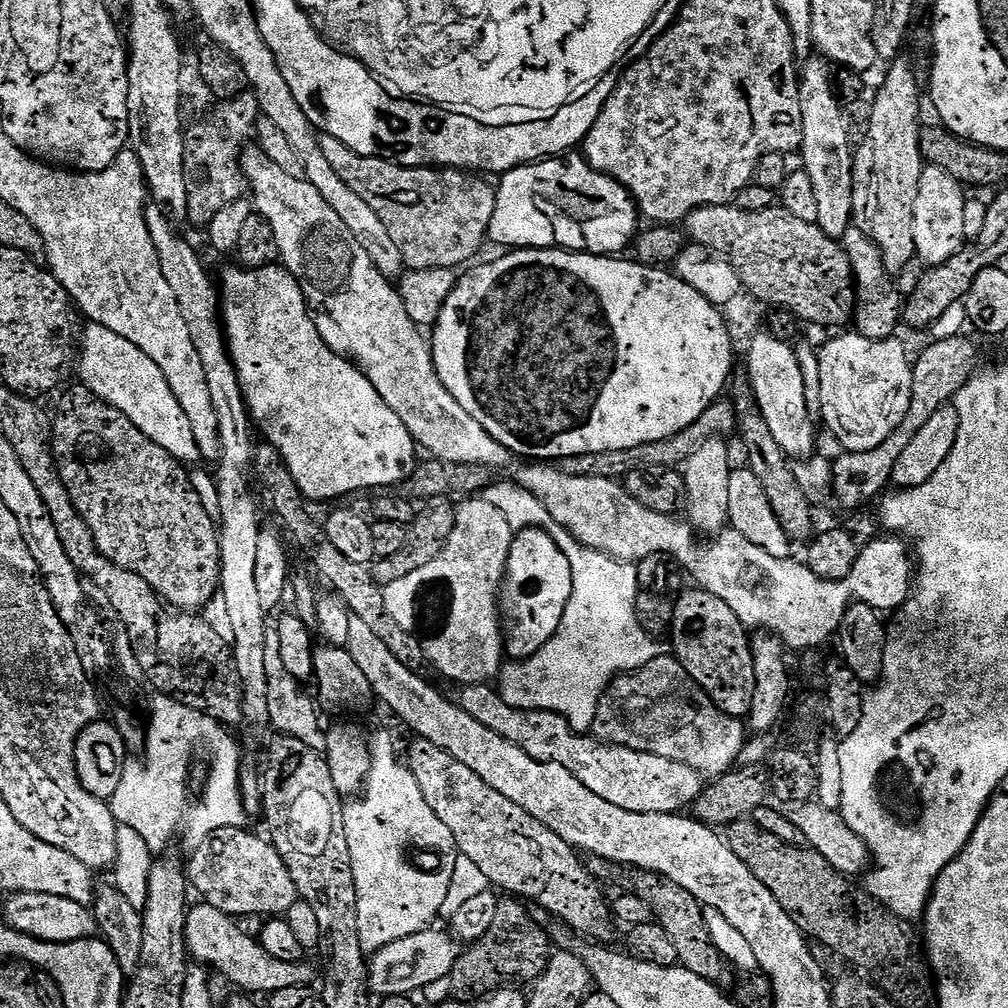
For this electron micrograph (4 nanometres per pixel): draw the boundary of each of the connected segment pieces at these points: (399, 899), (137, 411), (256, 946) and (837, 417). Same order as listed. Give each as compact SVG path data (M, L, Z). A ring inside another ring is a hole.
M380 732L371 737L370 743L375 755L362 795L344 809L346 842L350 842L350 862L358 894L358 934L360 945L368 954L390 942L398 942L398 938L425 931L431 925L428 923L440 916L458 855L454 834L450 834L442 818L426 806L426 798L422 798L422 790L418 790L418 782L407 763L392 753L391 734ZM411 844L437 848L441 852L440 869L419 872L408 864L404 848Z
M85 323L84 333L78 336L78 360L80 356L80 380L83 387L88 388L102 402L114 406L150 442L158 442L162 450L166 450L175 460L185 466L201 463L202 457L194 442L194 430L190 430L190 421L178 406L178 398L174 398L174 390L170 390L170 382L162 370L143 351L134 346L134 342L114 334L114 330L106 330L106 326Z
M203 902L193 903L184 917L184 947L187 955L197 965L207 966L213 973L223 976L229 985L236 987L237 984L240 987L237 989L244 994L271 994L278 990L306 988L315 985L315 980L317 983L317 969L315 972L308 962L282 962L272 957L253 933L251 936L243 932L236 924L239 923L233 917L222 914L222 910L214 906Z
M857 332L846 333L819 347L819 413L843 451L866 453L880 446L906 416L913 363L897 337L872 341Z

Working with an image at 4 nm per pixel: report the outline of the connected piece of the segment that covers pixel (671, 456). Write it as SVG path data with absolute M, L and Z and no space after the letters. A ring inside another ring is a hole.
M721 398L710 405L686 430L674 434L670 438L662 438L658 442L646 442L642 446L630 446L630 450L602 450L598 454L582 454L571 456L559 461L558 467L566 474L575 476L593 476L594 478L610 478L611 480L623 481L624 477L634 474L634 470L642 470L642 466L666 466L667 468L679 469L702 446L702 442L713 438L728 438L736 429L736 410L727 399Z

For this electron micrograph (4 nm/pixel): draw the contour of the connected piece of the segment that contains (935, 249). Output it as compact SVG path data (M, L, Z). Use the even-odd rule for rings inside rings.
M928 164L922 170L922 178L918 178L918 198L914 198L914 210L912 211L912 222L914 224L914 246L916 247L916 255L922 261L925 260L925 265L935 266L946 262L950 258L954 258L954 254L958 254L961 248L964 247L966 243L966 237L964 234L964 202L966 199L966 188L965 185L960 184L955 180L950 174L946 174L946 170L942 170L938 166L933 164Z

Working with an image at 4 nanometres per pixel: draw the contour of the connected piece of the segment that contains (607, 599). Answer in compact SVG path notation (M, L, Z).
M493 482L483 491L482 498L486 502L490 502L490 506L494 506L505 516L506 522L510 522L513 533L527 528L537 528L548 532L550 538L554 538L554 542L558 542L558 550L562 550L562 554L566 554L566 558L570 558L570 570L572 571L570 602L566 606L566 614L562 614L562 622L558 626L554 638L550 638L550 642L546 642L546 646L542 646L542 650L538 650L538 654L534 654L529 660L508 662L501 667L498 677L500 697L518 710L557 712L568 720L575 733L591 733L600 700L609 684L617 676L638 670L642 666L646 666L646 662L654 662L654 658L663 656L666 652L665 645L663 648L660 645L663 643L657 637L648 636L646 630L642 630L636 617L636 564L616 560L604 552L582 546L582 542L578 542L578 538L574 538L574 534L570 534L570 530L566 530L566 526L554 522L550 510L546 510L546 506L541 500L534 498L534 494L530 494L515 483Z

